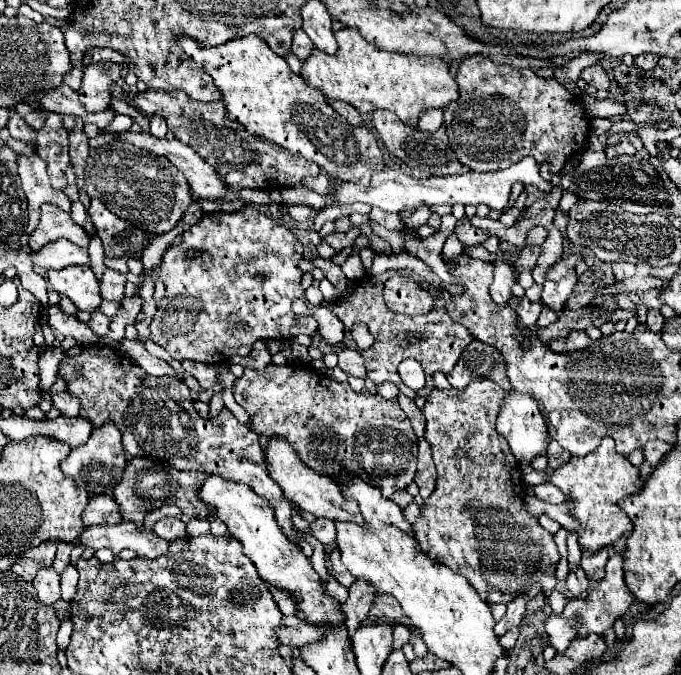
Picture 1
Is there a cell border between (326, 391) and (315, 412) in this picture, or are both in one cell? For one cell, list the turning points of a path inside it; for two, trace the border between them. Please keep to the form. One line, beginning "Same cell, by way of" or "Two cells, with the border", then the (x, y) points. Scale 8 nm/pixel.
Same cell, by way of (318, 411)

